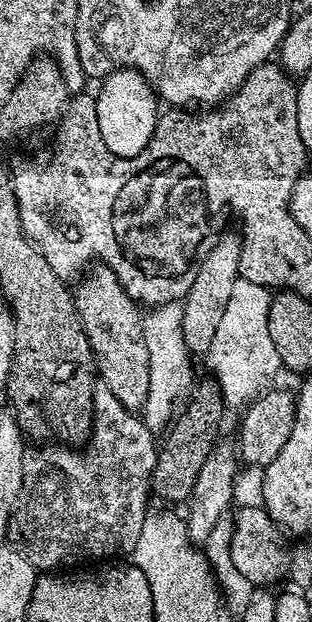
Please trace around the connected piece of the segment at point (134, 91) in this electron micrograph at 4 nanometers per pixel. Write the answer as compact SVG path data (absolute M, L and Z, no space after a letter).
M136 69L112 71L109 75L104 76L102 83L105 84L102 85L101 92L96 92L95 95L95 117L99 121L99 133L103 137L103 145L107 145L107 149L111 149L113 155L124 159L130 159L143 153L143 149L147 149L147 145L155 133L159 118L159 110L157 111L159 96L154 91L153 84Z

